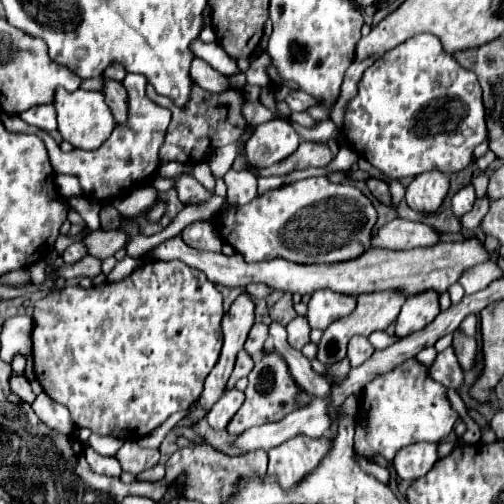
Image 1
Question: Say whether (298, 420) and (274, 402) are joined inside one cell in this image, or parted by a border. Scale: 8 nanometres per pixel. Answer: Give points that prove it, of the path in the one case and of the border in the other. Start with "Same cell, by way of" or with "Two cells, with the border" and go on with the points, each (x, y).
Two cells, with the border (236, 436), (243, 434), (247, 429), (251, 429), (251, 427), (280, 421), (289, 413), (309, 405), (314, 397)

